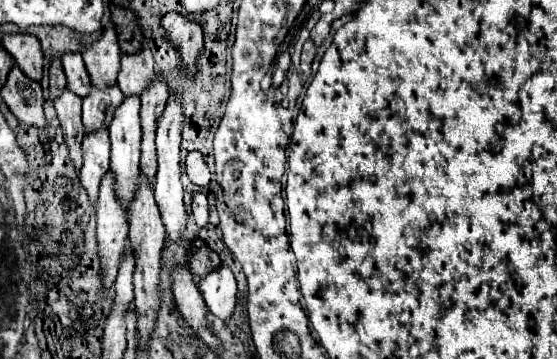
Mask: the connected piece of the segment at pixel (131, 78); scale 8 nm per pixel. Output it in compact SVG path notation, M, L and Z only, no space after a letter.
M146 42L136 54L122 54L120 56L120 72L118 72L118 86L124 96L142 94L142 84L154 76L154 58Z

